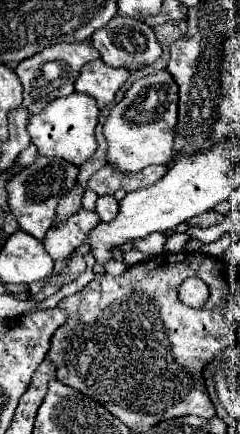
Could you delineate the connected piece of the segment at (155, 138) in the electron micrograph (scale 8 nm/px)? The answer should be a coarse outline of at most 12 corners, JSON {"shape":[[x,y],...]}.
{"shape":[[138,78],[106,122],[106,164],[140,172],[174,158],[178,86]]}

